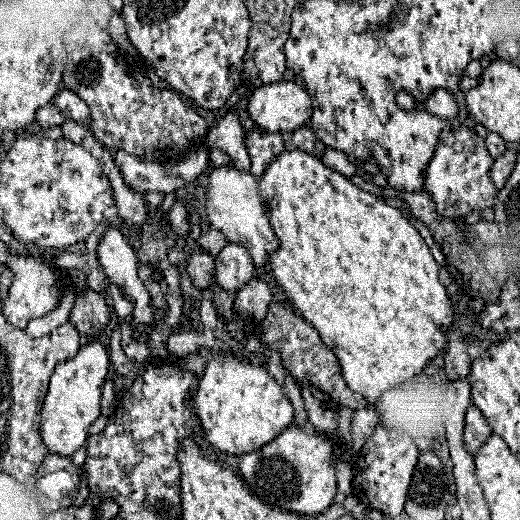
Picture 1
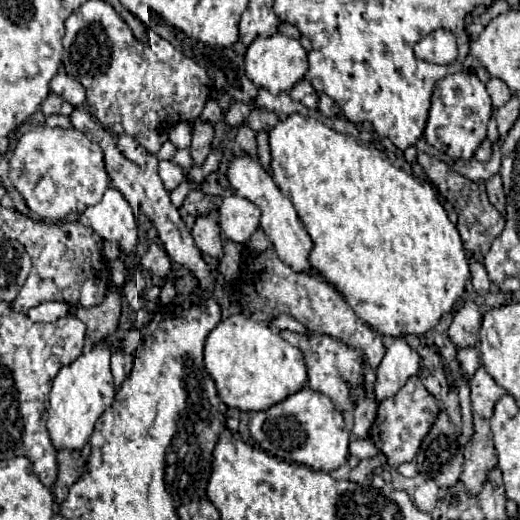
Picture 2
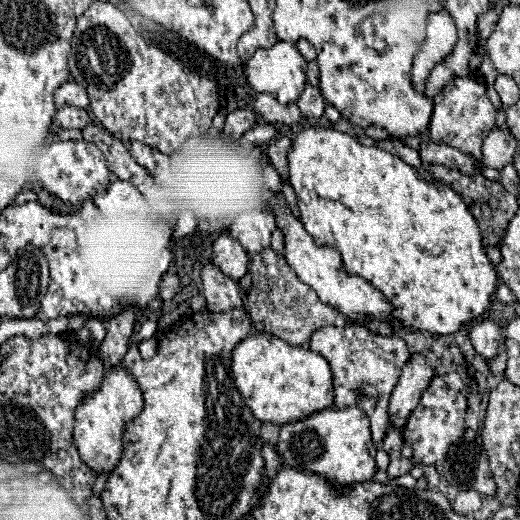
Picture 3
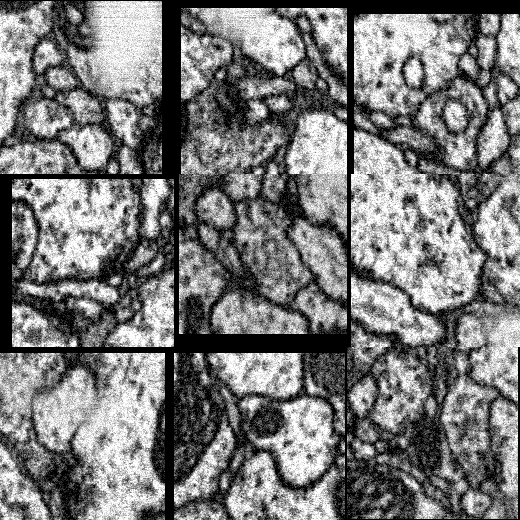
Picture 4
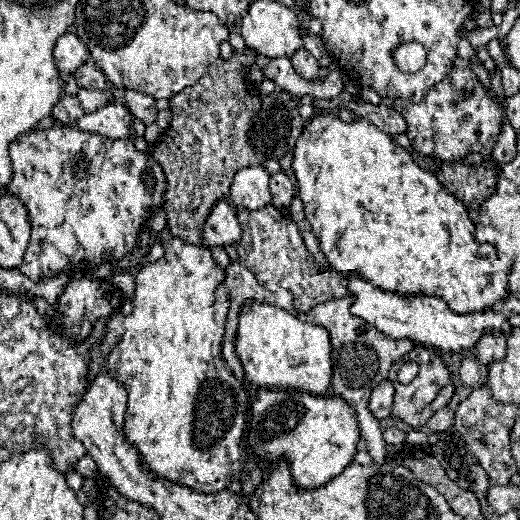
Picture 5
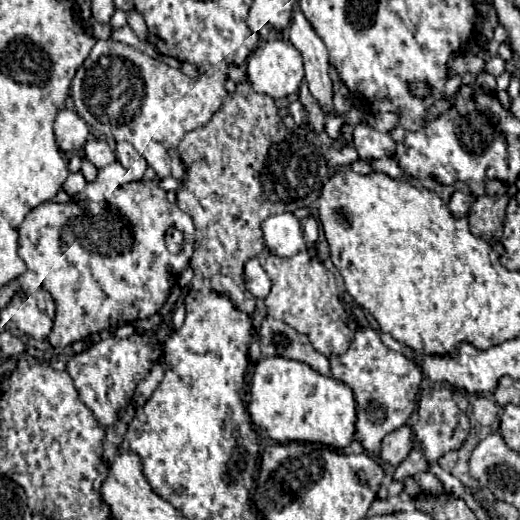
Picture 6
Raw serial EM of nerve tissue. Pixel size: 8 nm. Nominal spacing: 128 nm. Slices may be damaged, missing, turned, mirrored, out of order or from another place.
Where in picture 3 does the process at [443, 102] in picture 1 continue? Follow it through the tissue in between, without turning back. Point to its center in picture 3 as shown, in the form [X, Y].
[442, 33]

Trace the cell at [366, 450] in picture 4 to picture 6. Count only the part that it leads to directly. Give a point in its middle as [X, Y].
[386, 384]

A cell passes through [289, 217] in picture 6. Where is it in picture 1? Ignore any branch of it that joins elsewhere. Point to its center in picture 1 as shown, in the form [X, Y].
[234, 265]

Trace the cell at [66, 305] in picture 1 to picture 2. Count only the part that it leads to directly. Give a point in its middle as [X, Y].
[48, 312]

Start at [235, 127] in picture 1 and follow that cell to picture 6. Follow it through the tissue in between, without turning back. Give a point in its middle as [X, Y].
[311, 227]

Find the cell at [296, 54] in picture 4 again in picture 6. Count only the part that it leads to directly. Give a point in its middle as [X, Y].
[275, 69]

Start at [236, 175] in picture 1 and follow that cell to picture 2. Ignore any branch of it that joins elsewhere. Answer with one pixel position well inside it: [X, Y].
[292, 244]

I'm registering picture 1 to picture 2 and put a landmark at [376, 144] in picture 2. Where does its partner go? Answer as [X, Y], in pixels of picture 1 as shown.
[373, 191]

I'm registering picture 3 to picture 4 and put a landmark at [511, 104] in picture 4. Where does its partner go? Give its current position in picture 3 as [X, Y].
[515, 106]

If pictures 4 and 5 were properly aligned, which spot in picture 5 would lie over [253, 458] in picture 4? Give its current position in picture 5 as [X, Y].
[274, 449]

